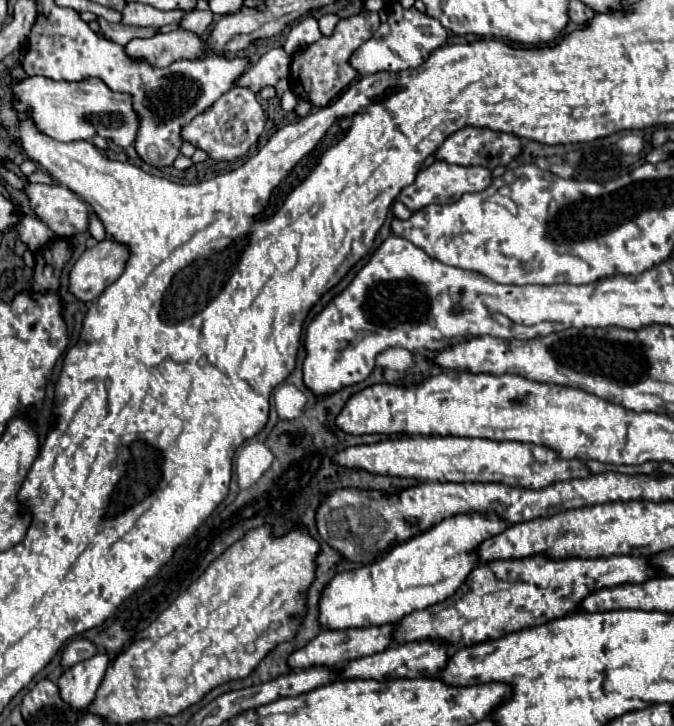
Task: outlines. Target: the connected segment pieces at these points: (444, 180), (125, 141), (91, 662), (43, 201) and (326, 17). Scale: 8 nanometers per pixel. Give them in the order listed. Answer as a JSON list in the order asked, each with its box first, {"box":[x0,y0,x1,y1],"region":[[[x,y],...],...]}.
[{"box":[399,160,493,212],"region":[[[435,160],[431,166],[419,170],[413,184],[409,184],[407,188],[401,190],[399,200],[411,212],[417,212],[417,210],[421,210],[429,204],[443,204],[443,202],[449,202],[449,200],[457,200],[465,192],[481,192],[491,184],[491,180],[493,180],[491,172],[483,166],[455,166],[455,164],[447,164],[443,160]]]},{"box":[11,76,137,148],"region":[[[27,76],[23,80],[13,80],[11,90],[17,118],[31,120],[53,140],[73,142],[103,136],[123,148],[133,144],[137,132],[137,114],[133,114],[131,98],[127,94],[111,92],[99,78],[85,78],[81,82],[55,82],[45,76]]]},{"box":[57,652,109,710],"region":[[[97,652],[85,662],[67,668],[57,680],[61,698],[67,704],[71,704],[75,710],[85,710],[93,702],[107,666],[109,666],[109,656],[105,652]]]},{"box":[23,182,89,238],"region":[[[27,182],[23,192],[39,220],[43,220],[57,236],[71,238],[87,230],[89,208],[69,188]]]},{"box":[319,14,339,34],"region":[[[323,14],[319,18],[319,30],[321,34],[331,34],[333,32],[333,26],[339,22],[339,18],[335,14]]]}]

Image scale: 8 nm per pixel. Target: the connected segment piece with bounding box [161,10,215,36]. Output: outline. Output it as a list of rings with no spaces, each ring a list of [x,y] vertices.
[[[193,10],[193,12],[187,12],[177,24],[171,24],[171,26],[165,26],[165,28],[161,28],[163,32],[171,32],[171,30],[177,30],[177,28],[181,28],[181,30],[191,30],[193,34],[203,34],[205,30],[207,30],[207,26],[213,22],[213,18],[215,18],[215,14],[211,12],[211,10]]]

